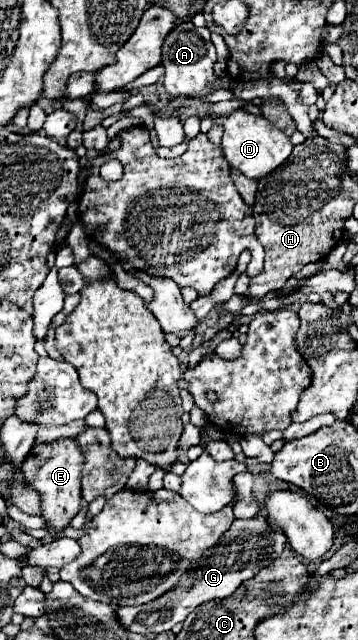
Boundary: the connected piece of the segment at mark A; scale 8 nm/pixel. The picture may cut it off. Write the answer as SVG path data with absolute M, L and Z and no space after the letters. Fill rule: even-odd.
M191 21L179 23L169 37L165 39L163 45L163 67L165 67L165 77L163 85L171 95L207 95L213 93L209 85L217 81L213 73L213 65L217 61L215 47L211 43L211 33L207 27L195 27Z

